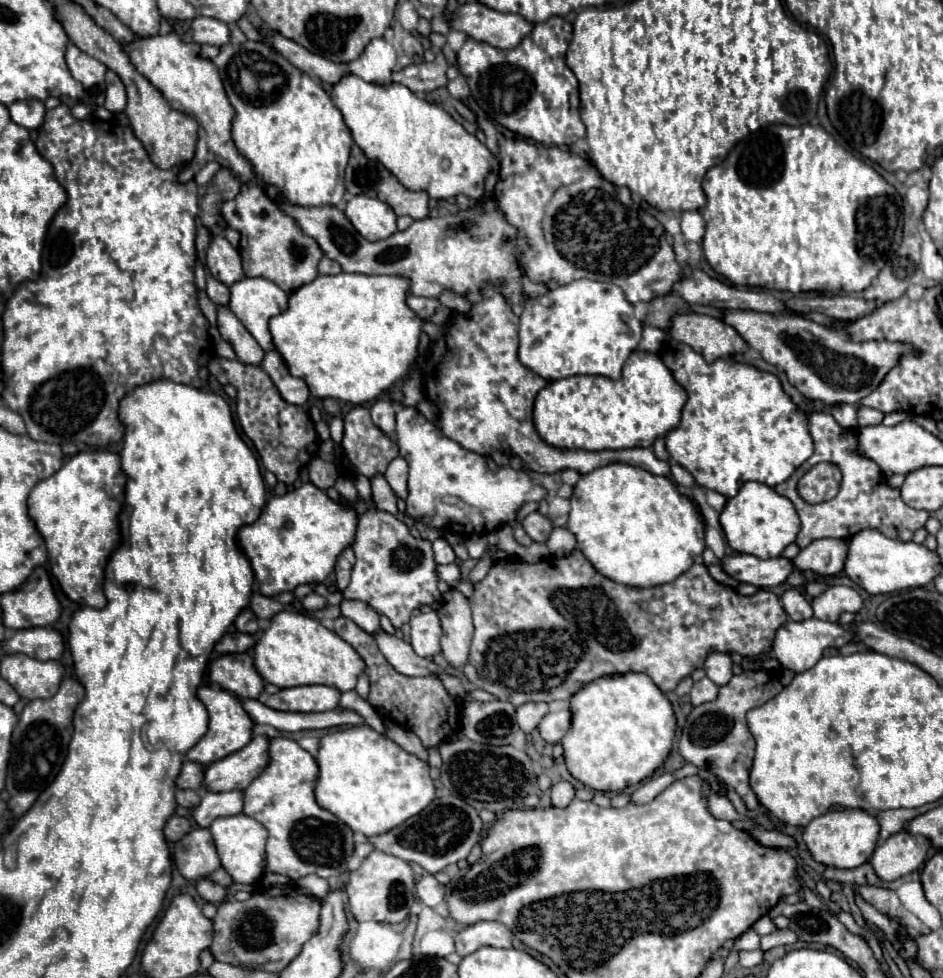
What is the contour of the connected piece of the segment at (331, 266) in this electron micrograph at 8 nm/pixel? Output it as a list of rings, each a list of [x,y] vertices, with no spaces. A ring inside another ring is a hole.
[[[322,258],[320,260],[320,266],[318,266],[318,272],[320,274],[340,274],[342,272],[342,268],[340,268],[340,264],[338,262],[334,262],[334,260],[330,260],[330,258]]]

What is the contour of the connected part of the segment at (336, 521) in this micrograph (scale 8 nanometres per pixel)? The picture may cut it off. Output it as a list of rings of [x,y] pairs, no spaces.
[[[306,482],[284,496],[274,496],[254,524],[240,528],[238,544],[248,554],[256,580],[262,582],[260,592],[276,596],[300,584],[324,582],[340,552],[354,544],[356,526],[358,514],[348,502],[334,502],[324,490]]]

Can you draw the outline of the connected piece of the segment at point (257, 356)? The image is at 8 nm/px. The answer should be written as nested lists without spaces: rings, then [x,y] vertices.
[[[218,308],[218,330],[222,338],[230,342],[242,364],[252,364],[252,366],[262,364],[266,352],[256,344],[252,334],[240,324],[240,320],[228,308]]]

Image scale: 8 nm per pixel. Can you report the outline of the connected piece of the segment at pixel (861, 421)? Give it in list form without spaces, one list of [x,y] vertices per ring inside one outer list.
[[[860,408],[858,410],[858,428],[880,424],[882,422],[882,412],[872,410],[872,408]]]

